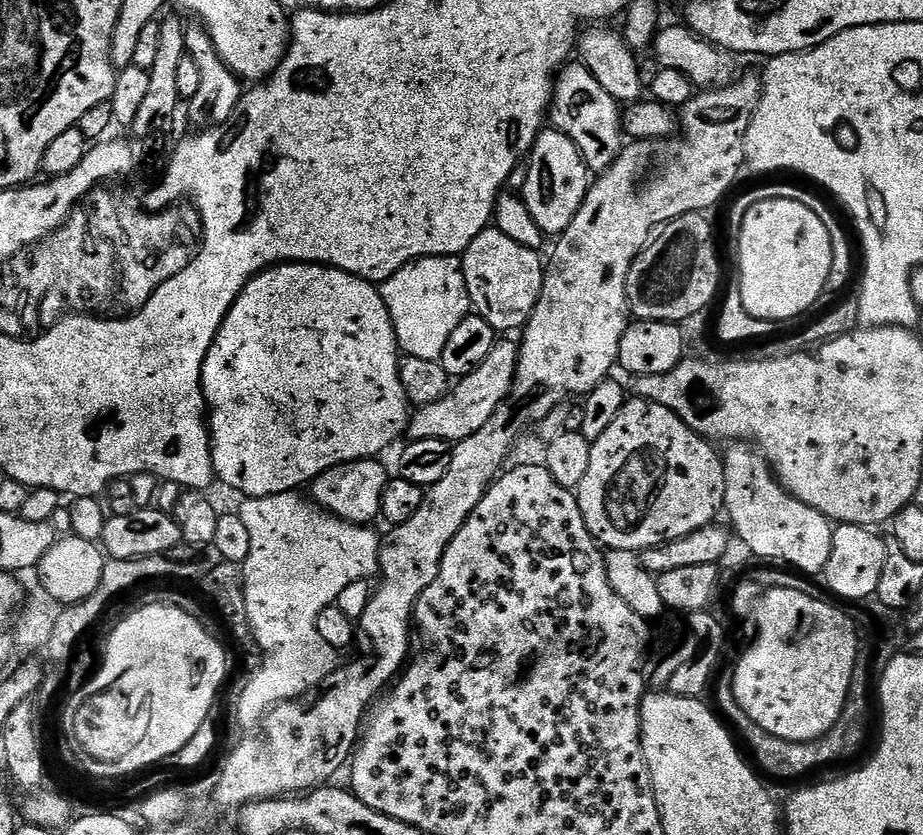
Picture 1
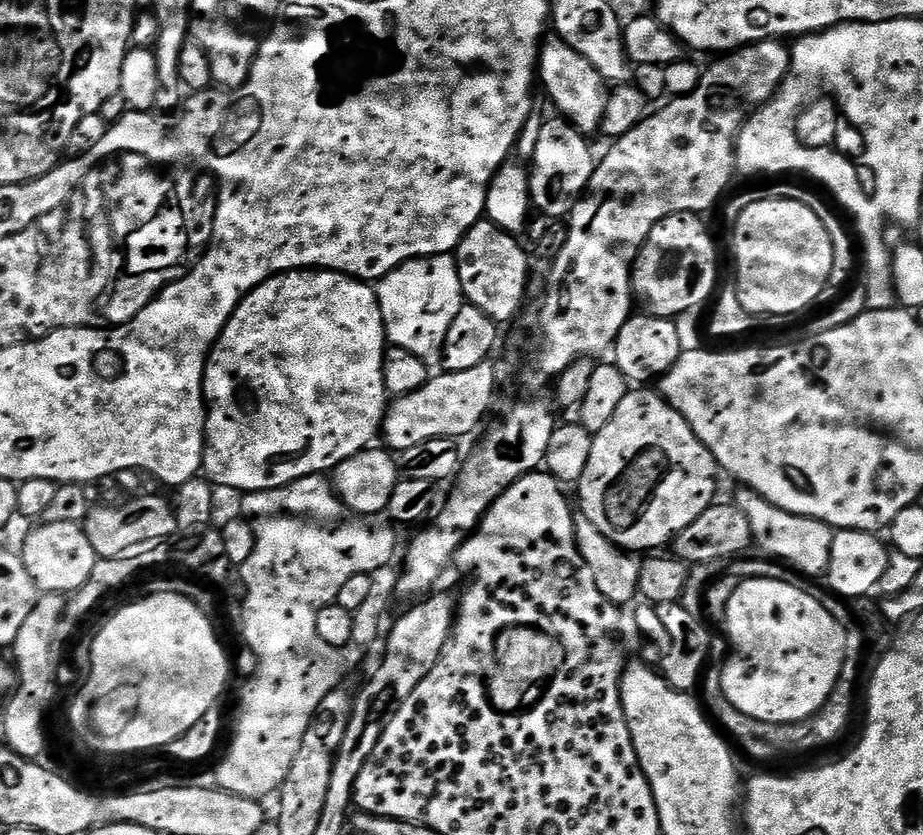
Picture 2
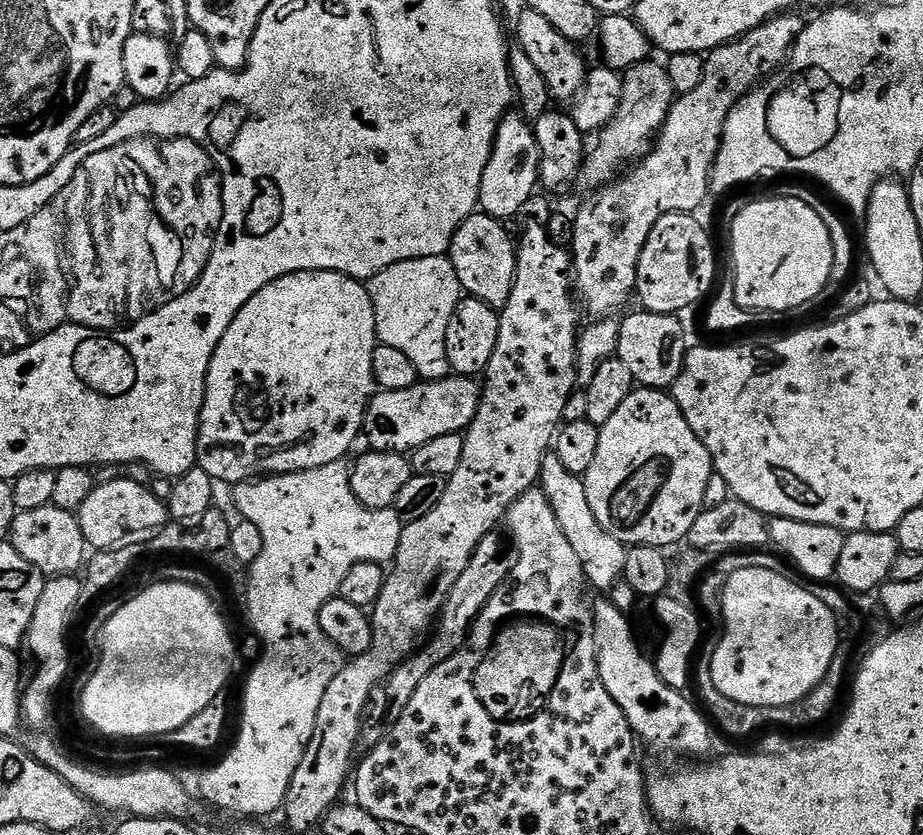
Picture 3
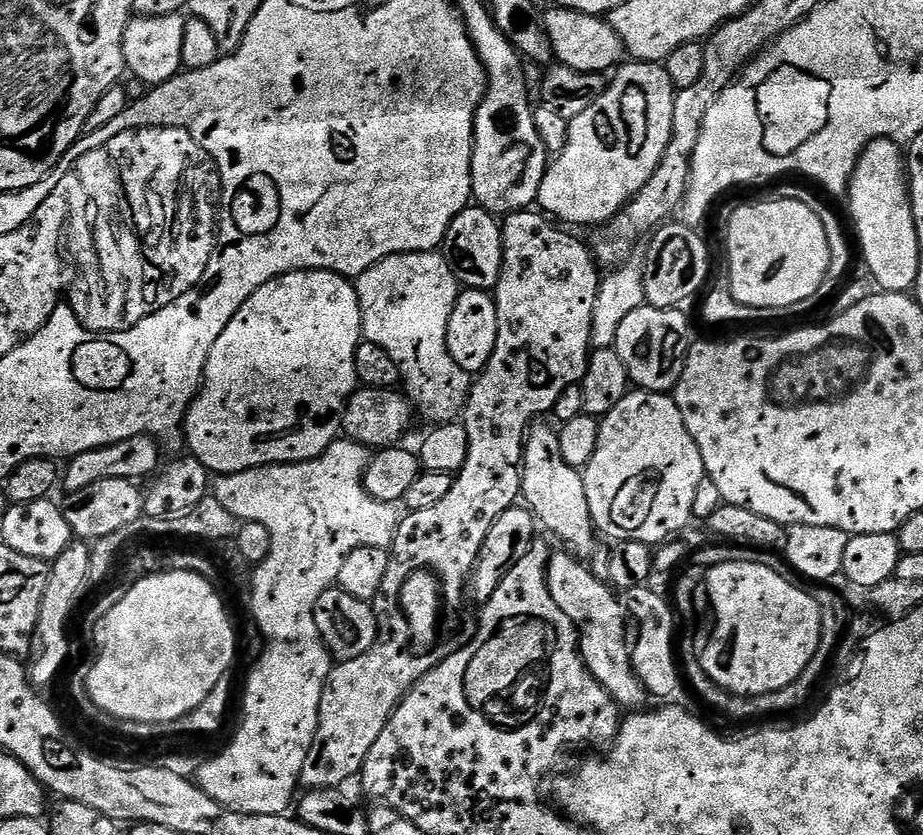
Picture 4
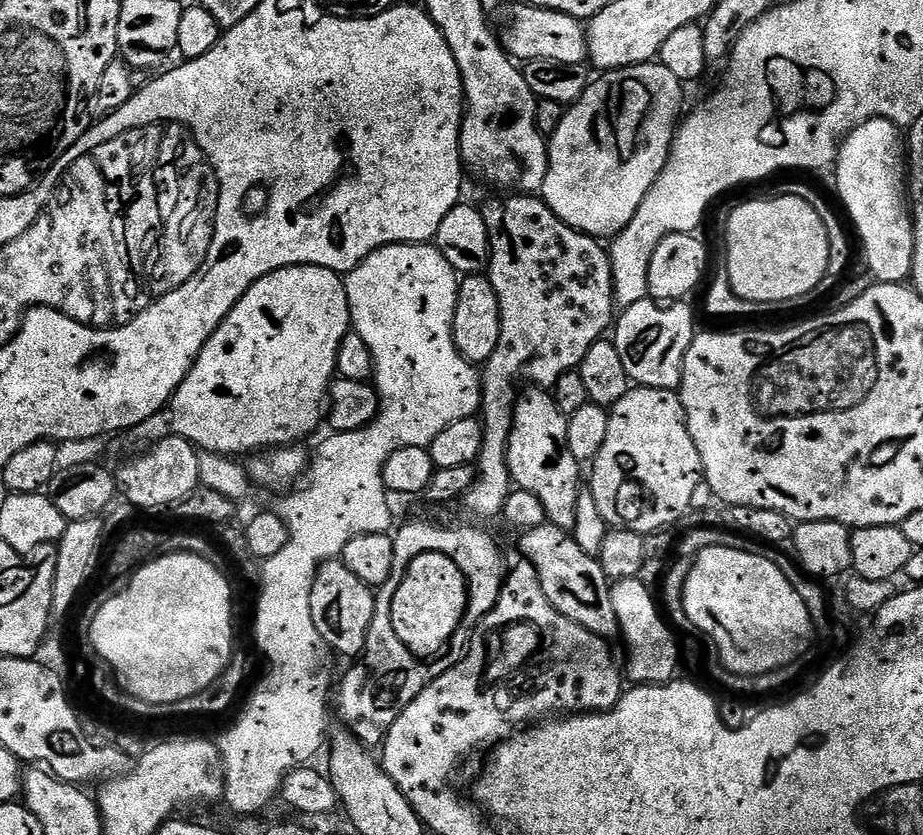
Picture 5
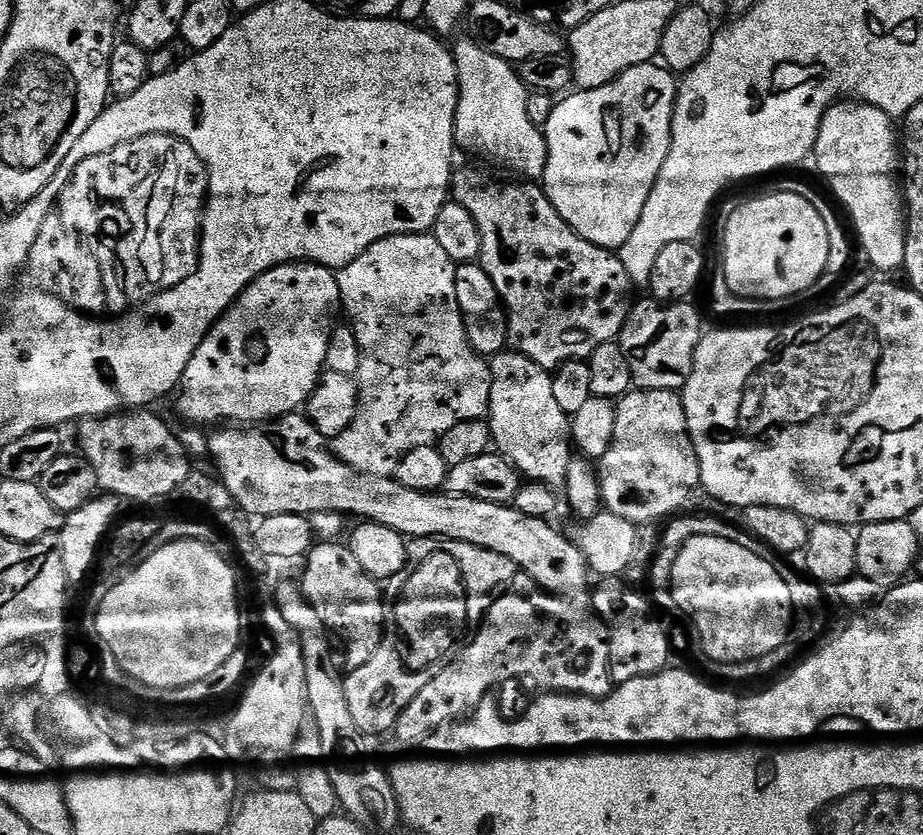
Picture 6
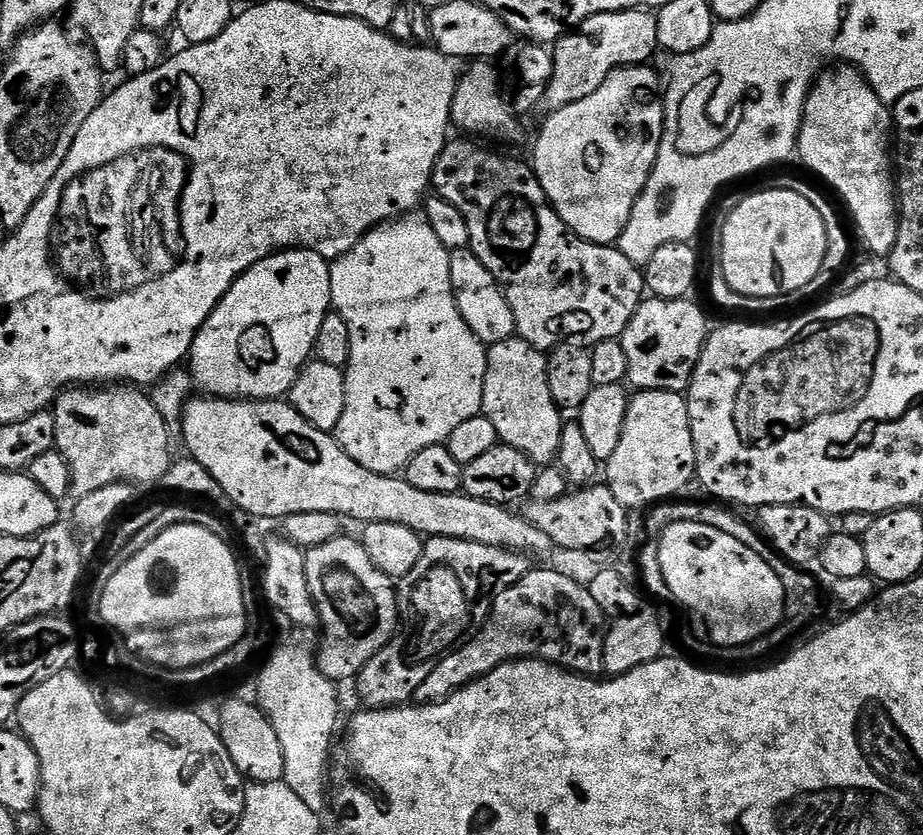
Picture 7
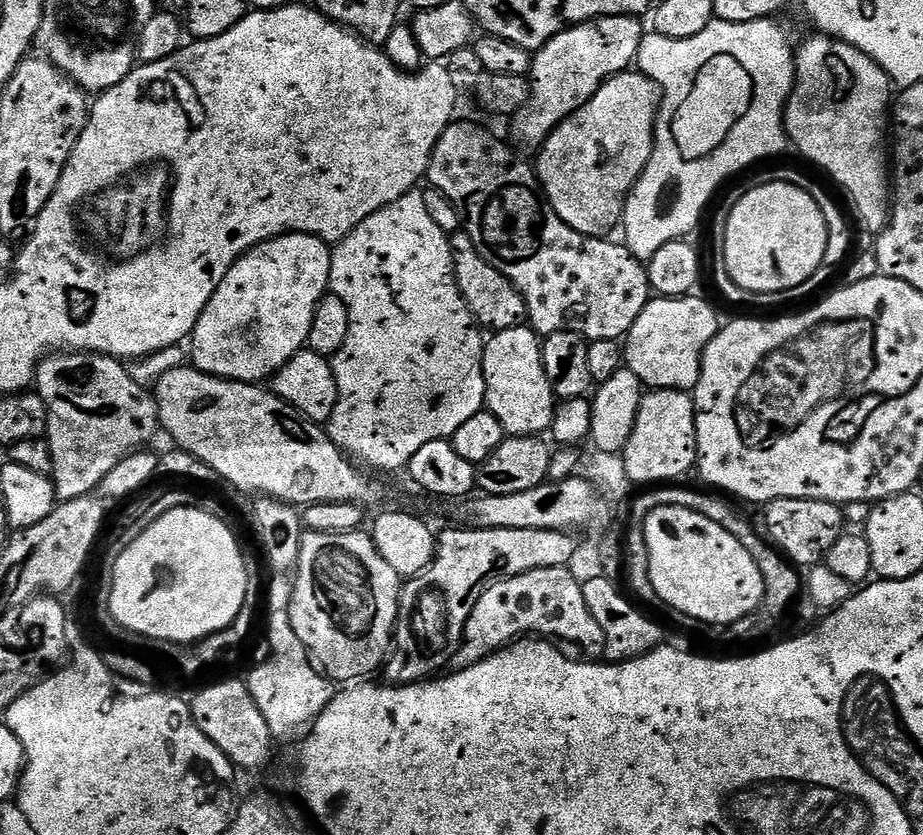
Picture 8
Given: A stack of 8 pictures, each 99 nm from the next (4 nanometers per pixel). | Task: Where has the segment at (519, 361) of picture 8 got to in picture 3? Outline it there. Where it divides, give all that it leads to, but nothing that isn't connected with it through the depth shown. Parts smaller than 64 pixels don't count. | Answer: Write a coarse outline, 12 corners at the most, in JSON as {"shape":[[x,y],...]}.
{"shape":[[550,454],[538,487],[585,581],[612,588],[628,548],[602,530],[583,479]]}

